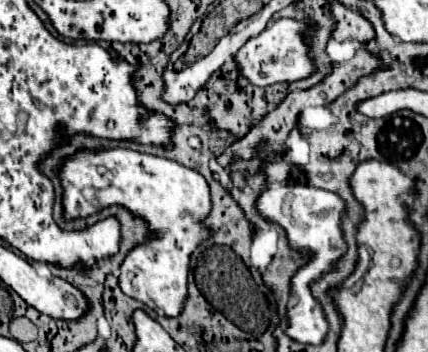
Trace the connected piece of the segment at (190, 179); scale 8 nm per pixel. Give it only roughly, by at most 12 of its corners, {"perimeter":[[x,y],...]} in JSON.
{"perimeter":[[123,147],[63,159],[63,217],[121,205],[149,237],[119,287],[179,315],[207,181]]}

